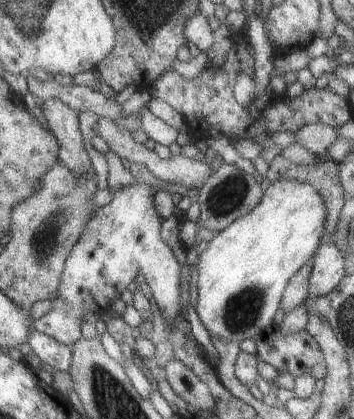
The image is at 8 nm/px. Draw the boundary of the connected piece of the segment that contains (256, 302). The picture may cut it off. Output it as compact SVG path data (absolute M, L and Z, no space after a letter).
M281 180L267 183L258 204L247 214L216 232L196 261L196 317L210 340L240 342L260 336L273 321L281 294L290 277L304 265L319 247L325 223L323 200L308 183Z

